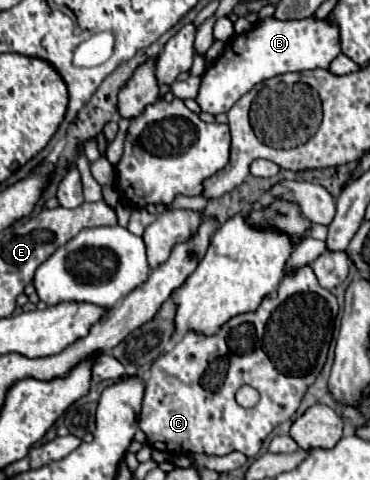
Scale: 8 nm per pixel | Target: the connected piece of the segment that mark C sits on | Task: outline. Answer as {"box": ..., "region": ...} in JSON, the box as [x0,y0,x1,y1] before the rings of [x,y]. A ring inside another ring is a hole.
{"box":[140,250,346,458],"region":[[[326,250],[312,262],[312,266],[306,264],[294,268],[292,272],[286,272],[282,282],[278,284],[276,298],[262,300],[258,310],[234,316],[234,320],[222,324],[222,328],[214,336],[198,336],[198,332],[188,332],[180,342],[176,342],[176,346],[170,352],[160,356],[152,364],[146,376],[140,430],[146,434],[148,444],[168,454],[204,452],[222,456],[232,450],[238,450],[248,458],[254,458],[264,438],[274,430],[274,426],[288,420],[296,412],[306,388],[322,370],[328,354],[328,344],[332,340],[334,320],[338,314],[338,300],[330,290],[344,282],[346,276],[346,252]],[[242,384],[250,384],[260,392],[260,402],[254,408],[242,408],[236,404],[234,394]]]}

